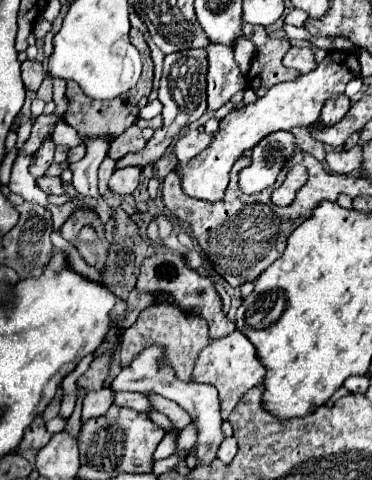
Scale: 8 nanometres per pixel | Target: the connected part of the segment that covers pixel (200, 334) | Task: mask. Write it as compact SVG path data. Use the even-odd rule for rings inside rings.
M158 302L158 304L144 308L140 312L138 320L130 328L122 330L122 334L120 334L120 366L126 368L144 348L160 346L160 348L164 348L164 356L168 356L168 364L172 364L176 378L192 380L192 372L194 372L194 364L198 360L198 354L206 348L208 342L210 342L208 324L202 316L190 314L188 310L184 310L176 304Z

